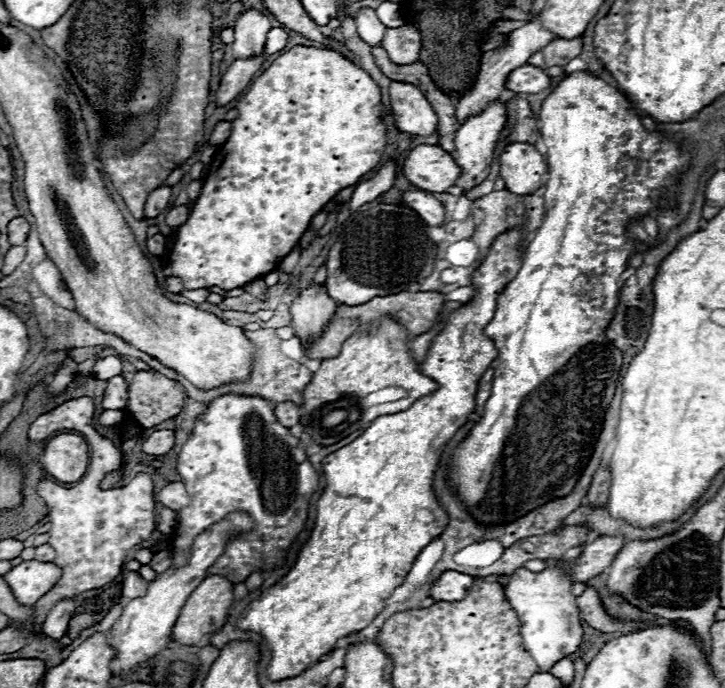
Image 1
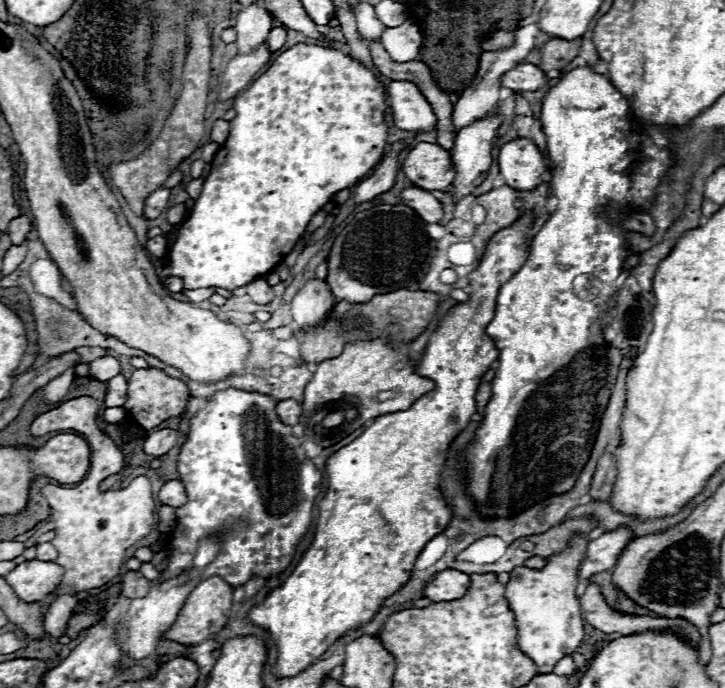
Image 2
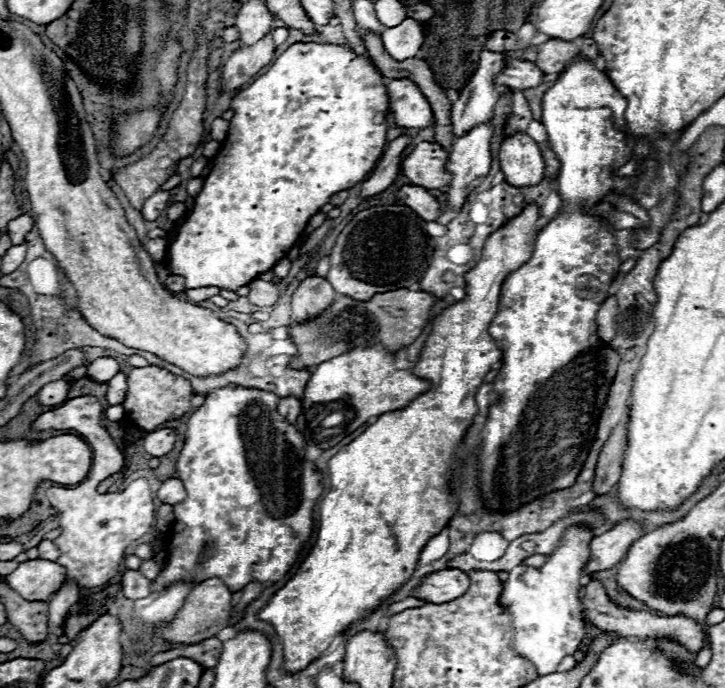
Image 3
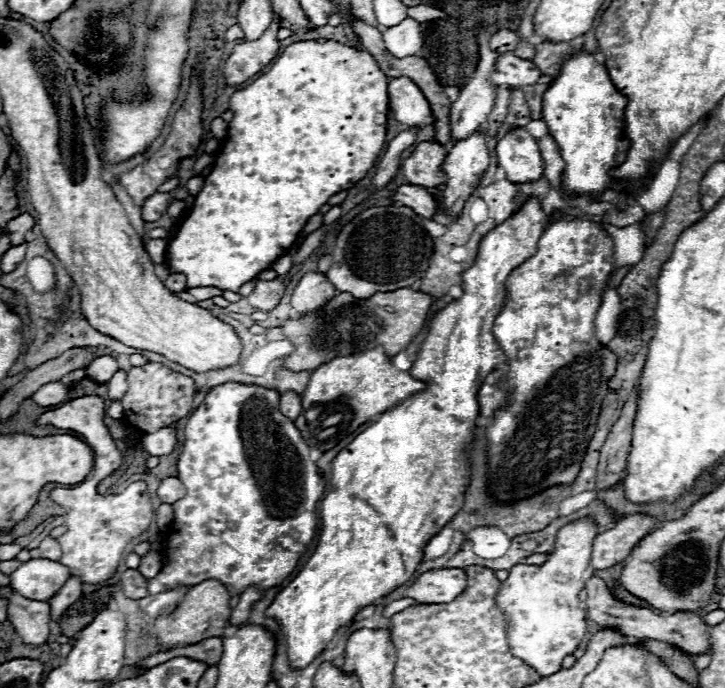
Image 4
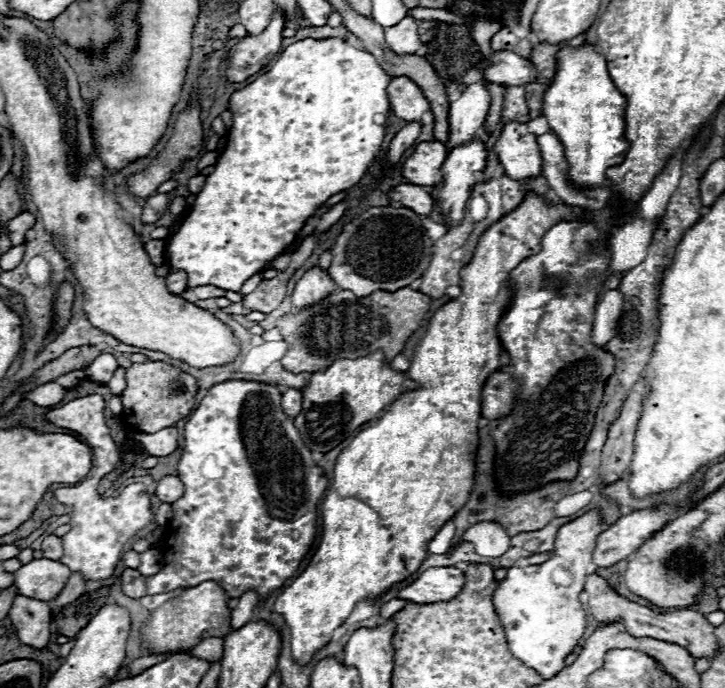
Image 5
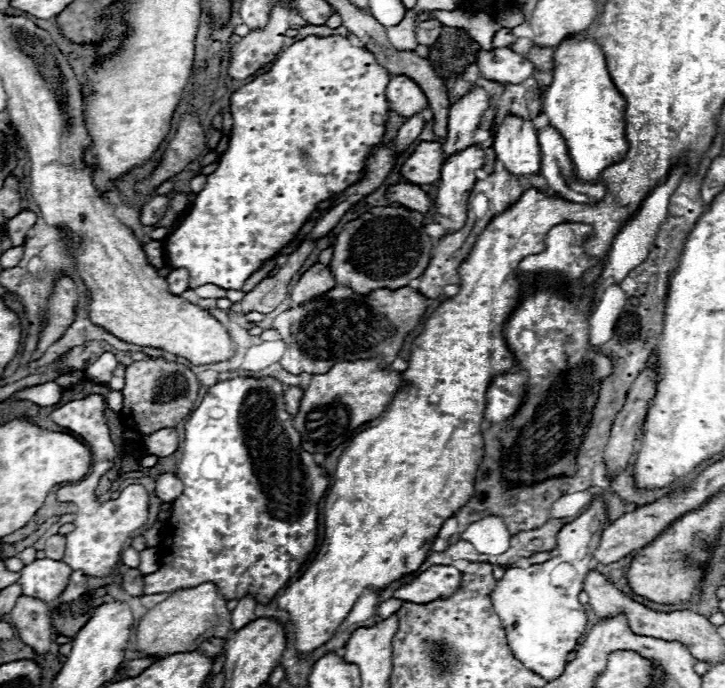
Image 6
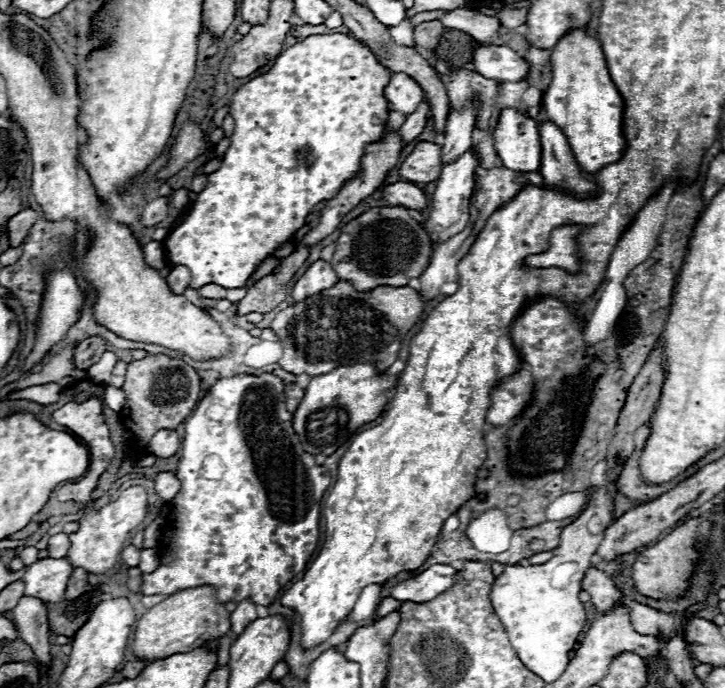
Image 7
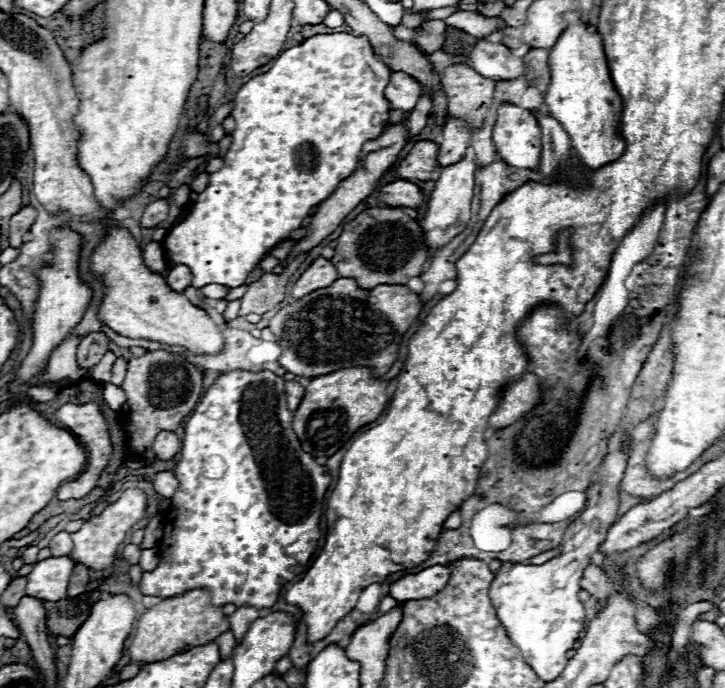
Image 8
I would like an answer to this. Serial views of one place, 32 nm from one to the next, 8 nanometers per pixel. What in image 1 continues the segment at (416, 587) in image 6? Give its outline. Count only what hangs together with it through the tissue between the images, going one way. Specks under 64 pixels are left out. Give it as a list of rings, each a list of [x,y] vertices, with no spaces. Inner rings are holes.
[[[446,570],[440,574],[438,580],[432,582],[428,596],[434,598],[436,602],[440,600],[454,602],[454,600],[462,600],[470,588],[472,588],[472,576],[456,570]]]

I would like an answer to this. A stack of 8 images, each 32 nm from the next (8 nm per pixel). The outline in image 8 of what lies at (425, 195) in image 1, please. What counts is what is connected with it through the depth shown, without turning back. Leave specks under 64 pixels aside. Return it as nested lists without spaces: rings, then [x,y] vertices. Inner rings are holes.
[[[396,180],[396,182],[388,182],[386,186],[380,188],[378,198],[382,202],[386,202],[388,206],[396,208],[396,206],[410,206],[410,208],[418,208],[422,204],[422,192],[416,184],[408,182],[408,180]]]

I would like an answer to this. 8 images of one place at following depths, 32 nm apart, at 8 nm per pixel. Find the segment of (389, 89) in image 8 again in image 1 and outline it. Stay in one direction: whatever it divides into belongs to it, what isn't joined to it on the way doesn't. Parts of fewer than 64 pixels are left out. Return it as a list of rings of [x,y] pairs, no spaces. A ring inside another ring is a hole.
[[[392,82],[390,108],[398,130],[414,136],[428,136],[436,132],[438,116],[416,86],[410,86],[408,82]]]

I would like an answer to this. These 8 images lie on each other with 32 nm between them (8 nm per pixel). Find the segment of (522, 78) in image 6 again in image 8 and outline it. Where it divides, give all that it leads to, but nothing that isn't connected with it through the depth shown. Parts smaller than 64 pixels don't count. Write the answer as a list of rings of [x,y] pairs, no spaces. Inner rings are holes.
[[[476,40],[470,52],[470,66],[484,78],[492,80],[512,80],[522,74],[522,58],[514,54],[508,46]]]

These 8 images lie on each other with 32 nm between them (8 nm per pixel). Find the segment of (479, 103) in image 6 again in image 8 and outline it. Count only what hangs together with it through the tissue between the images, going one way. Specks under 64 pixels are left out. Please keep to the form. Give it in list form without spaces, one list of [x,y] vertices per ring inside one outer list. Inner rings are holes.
[[[448,120],[438,144],[438,166],[446,168],[458,162],[464,150],[470,146],[470,124],[460,120]]]

